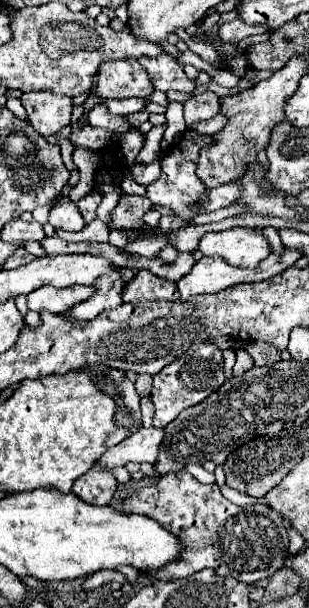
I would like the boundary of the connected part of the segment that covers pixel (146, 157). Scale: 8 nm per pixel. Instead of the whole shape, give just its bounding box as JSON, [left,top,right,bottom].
[138,125,166,163]

